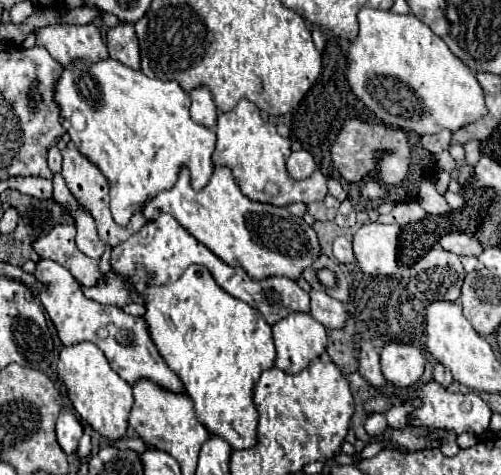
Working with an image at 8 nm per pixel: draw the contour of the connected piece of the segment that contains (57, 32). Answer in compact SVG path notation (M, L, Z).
M52 25L34 33L36 45L46 47L60 65L74 59L100 61L108 57L100 31L94 25Z

